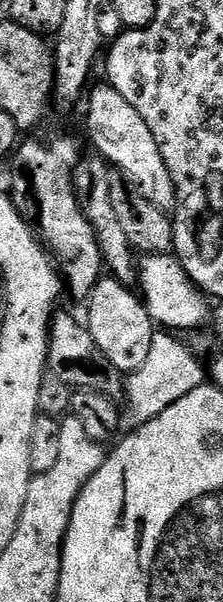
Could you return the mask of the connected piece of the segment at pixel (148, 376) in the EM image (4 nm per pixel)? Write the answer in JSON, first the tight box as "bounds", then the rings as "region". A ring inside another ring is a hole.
{"bounds":[126,332,206,427],"region":[[[156,332],[152,335],[152,343],[150,344],[150,356],[146,356],[146,364],[142,364],[142,368],[131,371],[126,378],[126,399],[128,398],[128,410],[126,406],[126,414],[132,417],[131,425],[133,427],[145,426],[150,420],[154,420],[154,416],[158,416],[162,412],[166,412],[166,408],[170,408],[170,404],[174,404],[178,400],[182,400],[182,396],[186,396],[190,392],[194,392],[198,387],[205,385],[206,370],[200,367],[201,359],[193,354],[192,349],[183,341],[180,342],[175,333],[172,332]]]}

